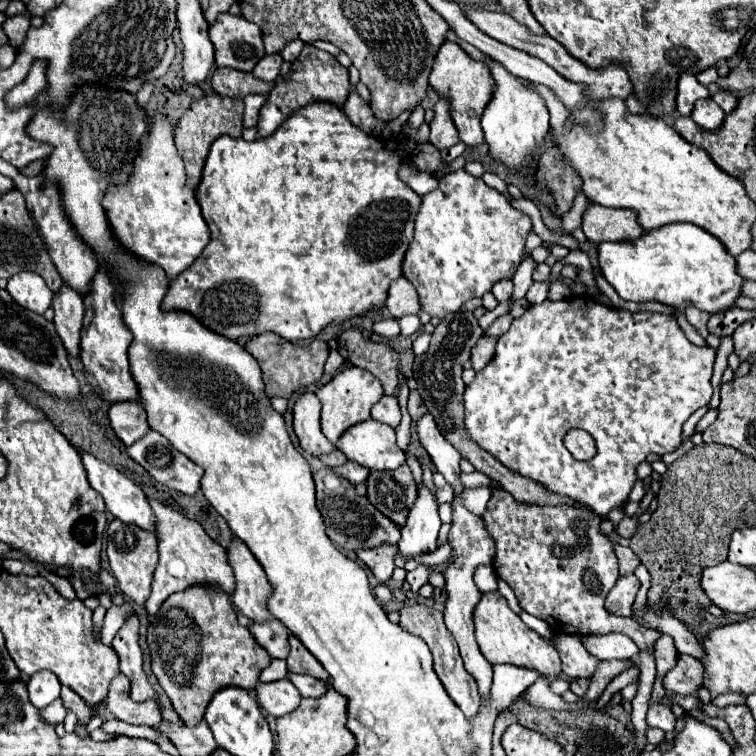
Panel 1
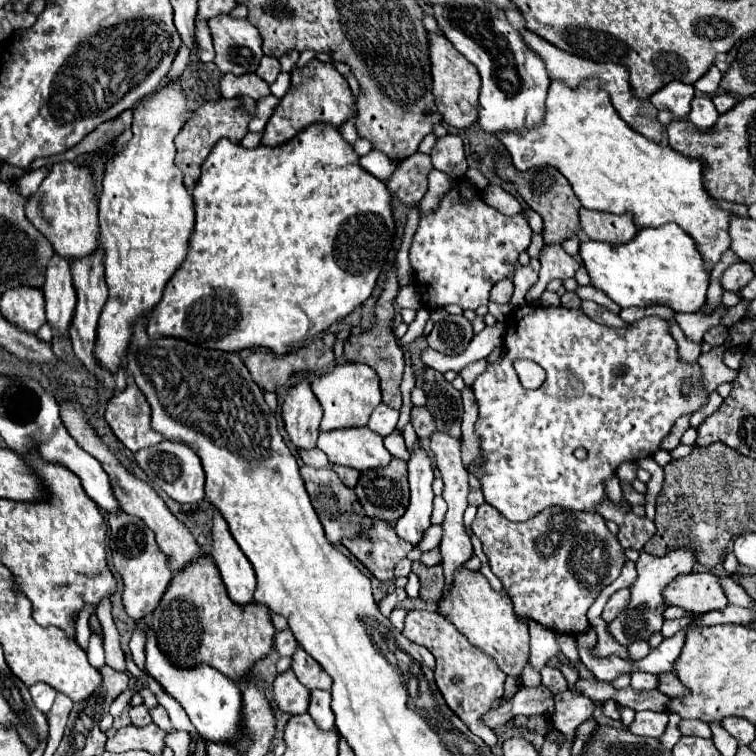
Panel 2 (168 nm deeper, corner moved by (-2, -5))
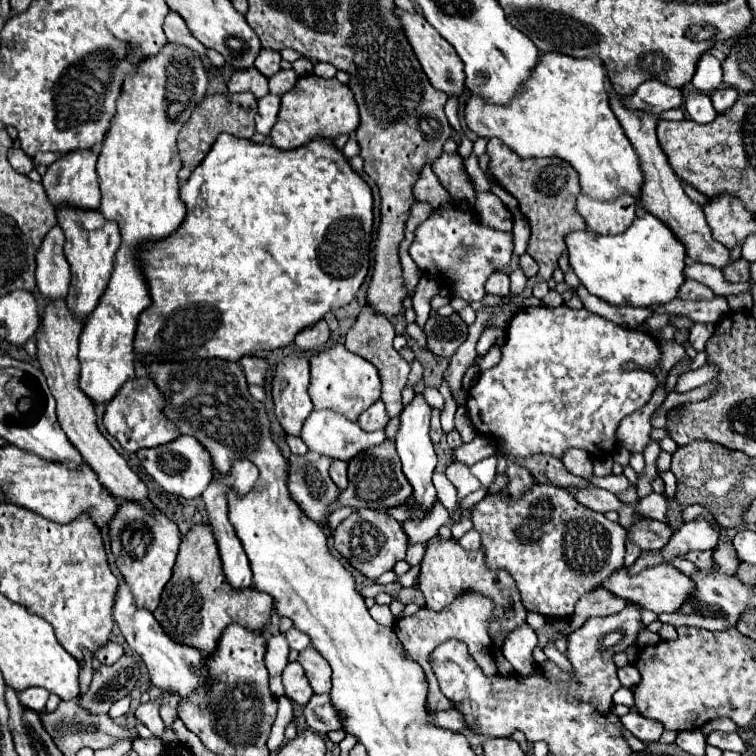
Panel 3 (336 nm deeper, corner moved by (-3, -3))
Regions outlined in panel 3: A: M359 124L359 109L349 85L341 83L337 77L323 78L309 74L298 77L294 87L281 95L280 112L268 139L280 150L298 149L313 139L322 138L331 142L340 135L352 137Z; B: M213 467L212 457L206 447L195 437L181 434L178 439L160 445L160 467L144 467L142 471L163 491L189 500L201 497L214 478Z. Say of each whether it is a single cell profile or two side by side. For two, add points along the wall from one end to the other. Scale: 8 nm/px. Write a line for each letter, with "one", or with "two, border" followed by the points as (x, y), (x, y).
A: one
B: one

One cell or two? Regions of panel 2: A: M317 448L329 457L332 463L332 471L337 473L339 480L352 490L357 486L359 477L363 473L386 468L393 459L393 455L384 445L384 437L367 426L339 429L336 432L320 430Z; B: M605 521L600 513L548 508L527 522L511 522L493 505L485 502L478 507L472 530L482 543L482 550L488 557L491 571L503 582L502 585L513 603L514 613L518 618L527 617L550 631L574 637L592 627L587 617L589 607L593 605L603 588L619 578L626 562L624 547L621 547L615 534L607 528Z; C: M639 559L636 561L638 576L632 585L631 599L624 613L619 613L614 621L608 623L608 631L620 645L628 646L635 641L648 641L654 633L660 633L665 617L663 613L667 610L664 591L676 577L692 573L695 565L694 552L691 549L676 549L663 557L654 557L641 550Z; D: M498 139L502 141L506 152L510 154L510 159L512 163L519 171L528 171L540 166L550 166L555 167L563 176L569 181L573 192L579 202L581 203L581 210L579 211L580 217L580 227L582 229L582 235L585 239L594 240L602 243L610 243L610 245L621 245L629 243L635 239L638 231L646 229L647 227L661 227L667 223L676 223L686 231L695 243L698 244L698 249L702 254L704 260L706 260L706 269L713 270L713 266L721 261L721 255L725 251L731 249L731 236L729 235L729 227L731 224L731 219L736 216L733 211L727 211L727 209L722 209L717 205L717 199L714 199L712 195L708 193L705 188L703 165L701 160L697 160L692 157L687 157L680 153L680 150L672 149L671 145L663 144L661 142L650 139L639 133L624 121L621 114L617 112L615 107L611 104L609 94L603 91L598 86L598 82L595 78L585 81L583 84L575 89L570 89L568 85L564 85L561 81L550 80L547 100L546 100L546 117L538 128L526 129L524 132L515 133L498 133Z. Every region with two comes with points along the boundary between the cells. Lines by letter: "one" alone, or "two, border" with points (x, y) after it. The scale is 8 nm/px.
A: two, border (332, 464), (350, 466), (362, 473)
B: one
C: one
D: two, border (582, 206), (615, 214), (628, 213), (640, 229)

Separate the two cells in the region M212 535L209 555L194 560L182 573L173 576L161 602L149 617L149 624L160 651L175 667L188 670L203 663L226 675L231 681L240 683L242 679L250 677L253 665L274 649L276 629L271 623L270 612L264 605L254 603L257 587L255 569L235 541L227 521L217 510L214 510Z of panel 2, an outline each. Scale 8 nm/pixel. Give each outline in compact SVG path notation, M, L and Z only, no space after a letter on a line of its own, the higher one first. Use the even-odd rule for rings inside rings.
M214 510L212 535L209 556L221 572L228 597L240 608L253 604L257 587L255 569L235 541L227 521L217 510Z
M208 555L200 560L194 560L182 573L173 576L161 602L149 617L149 624L160 651L175 667L188 670L203 663L226 675L231 681L240 683L242 679L250 677L253 665L274 649L276 629L271 623L270 615L264 605L258 603L253 602L243 608L235 605L228 597L221 572Z

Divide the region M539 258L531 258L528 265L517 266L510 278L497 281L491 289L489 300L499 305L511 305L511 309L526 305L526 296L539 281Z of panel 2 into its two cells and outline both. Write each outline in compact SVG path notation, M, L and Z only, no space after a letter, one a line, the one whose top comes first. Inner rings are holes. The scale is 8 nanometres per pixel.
M531 258L528 265L517 266L512 280L514 284L513 296L511 296L511 309L519 308L526 305L526 296L531 287L539 281L540 261L539 258Z
M505 278L502 281L497 281L493 289L491 289L489 300L499 305L510 303L513 296L514 284L512 278Z

